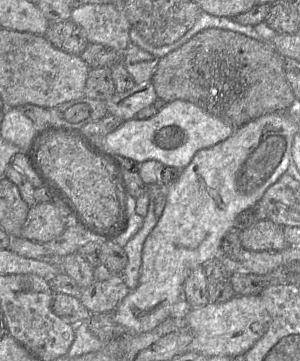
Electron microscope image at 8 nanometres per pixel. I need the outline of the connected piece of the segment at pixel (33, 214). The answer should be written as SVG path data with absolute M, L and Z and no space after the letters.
M36 202L29 207L20 237L45 244L60 236L65 229L55 204Z

